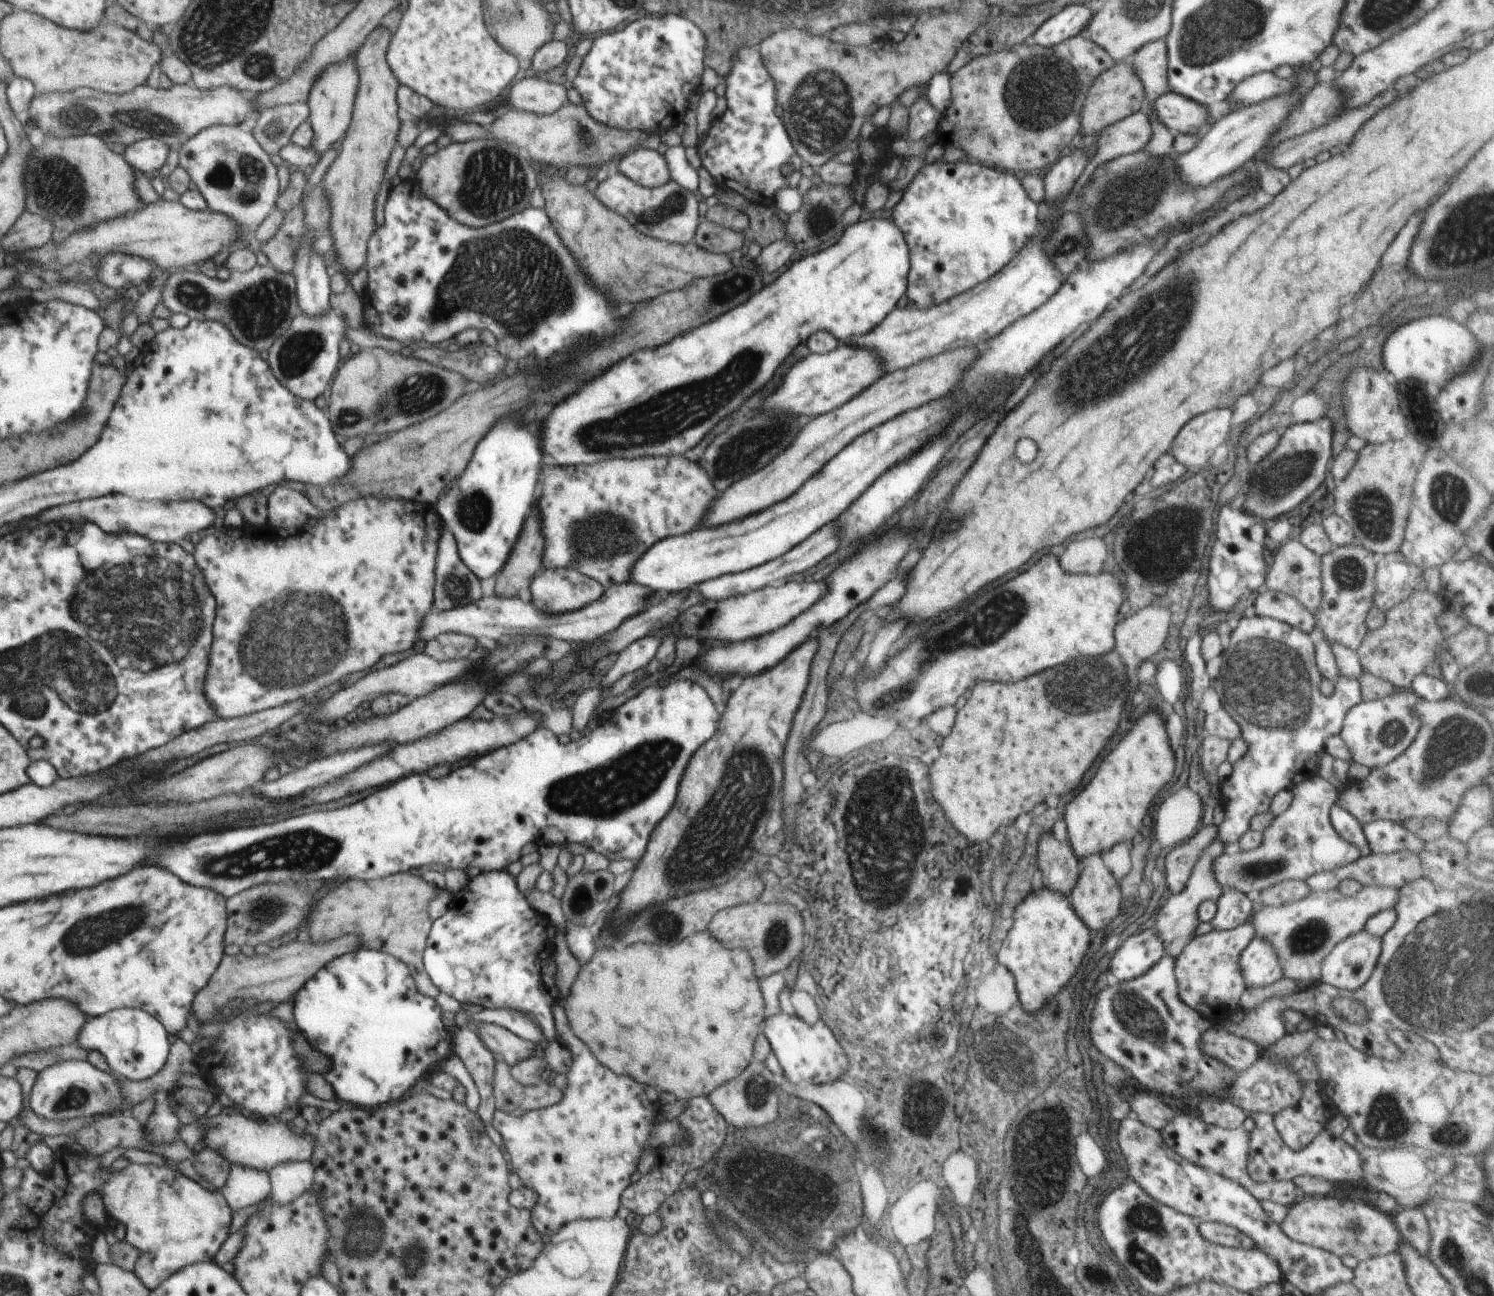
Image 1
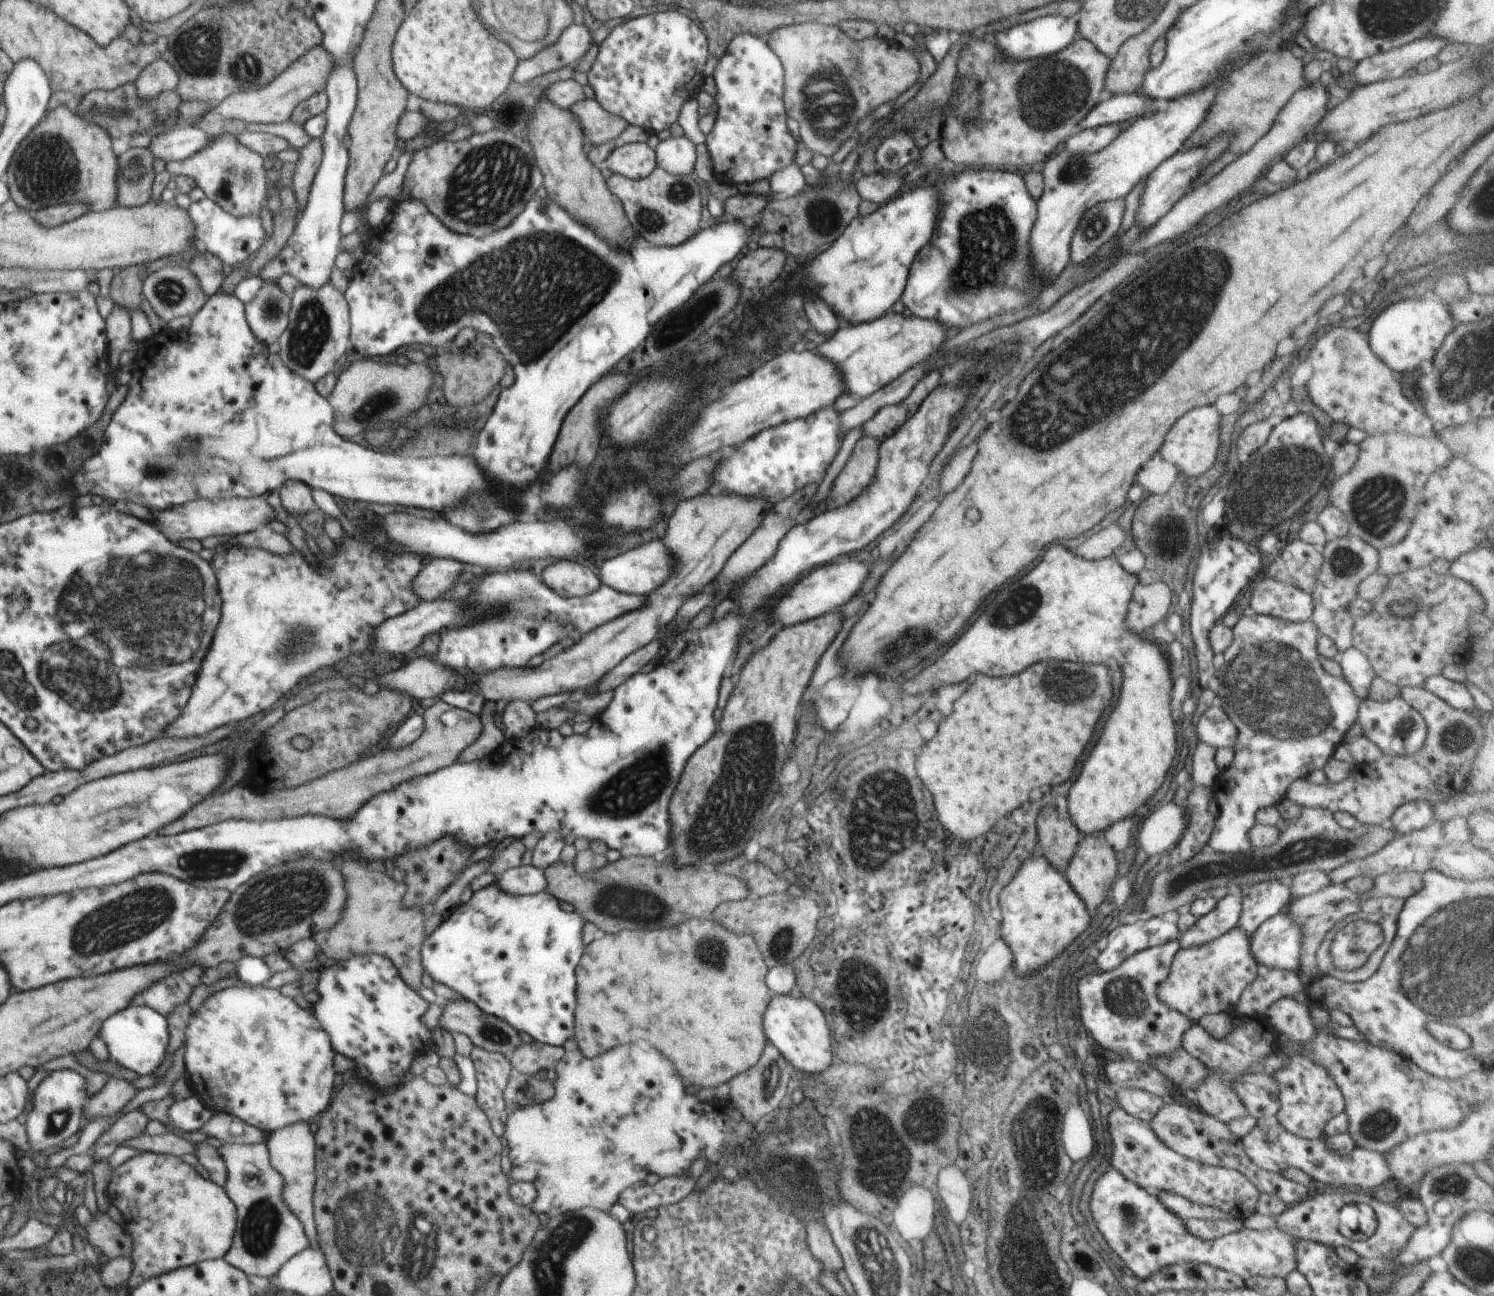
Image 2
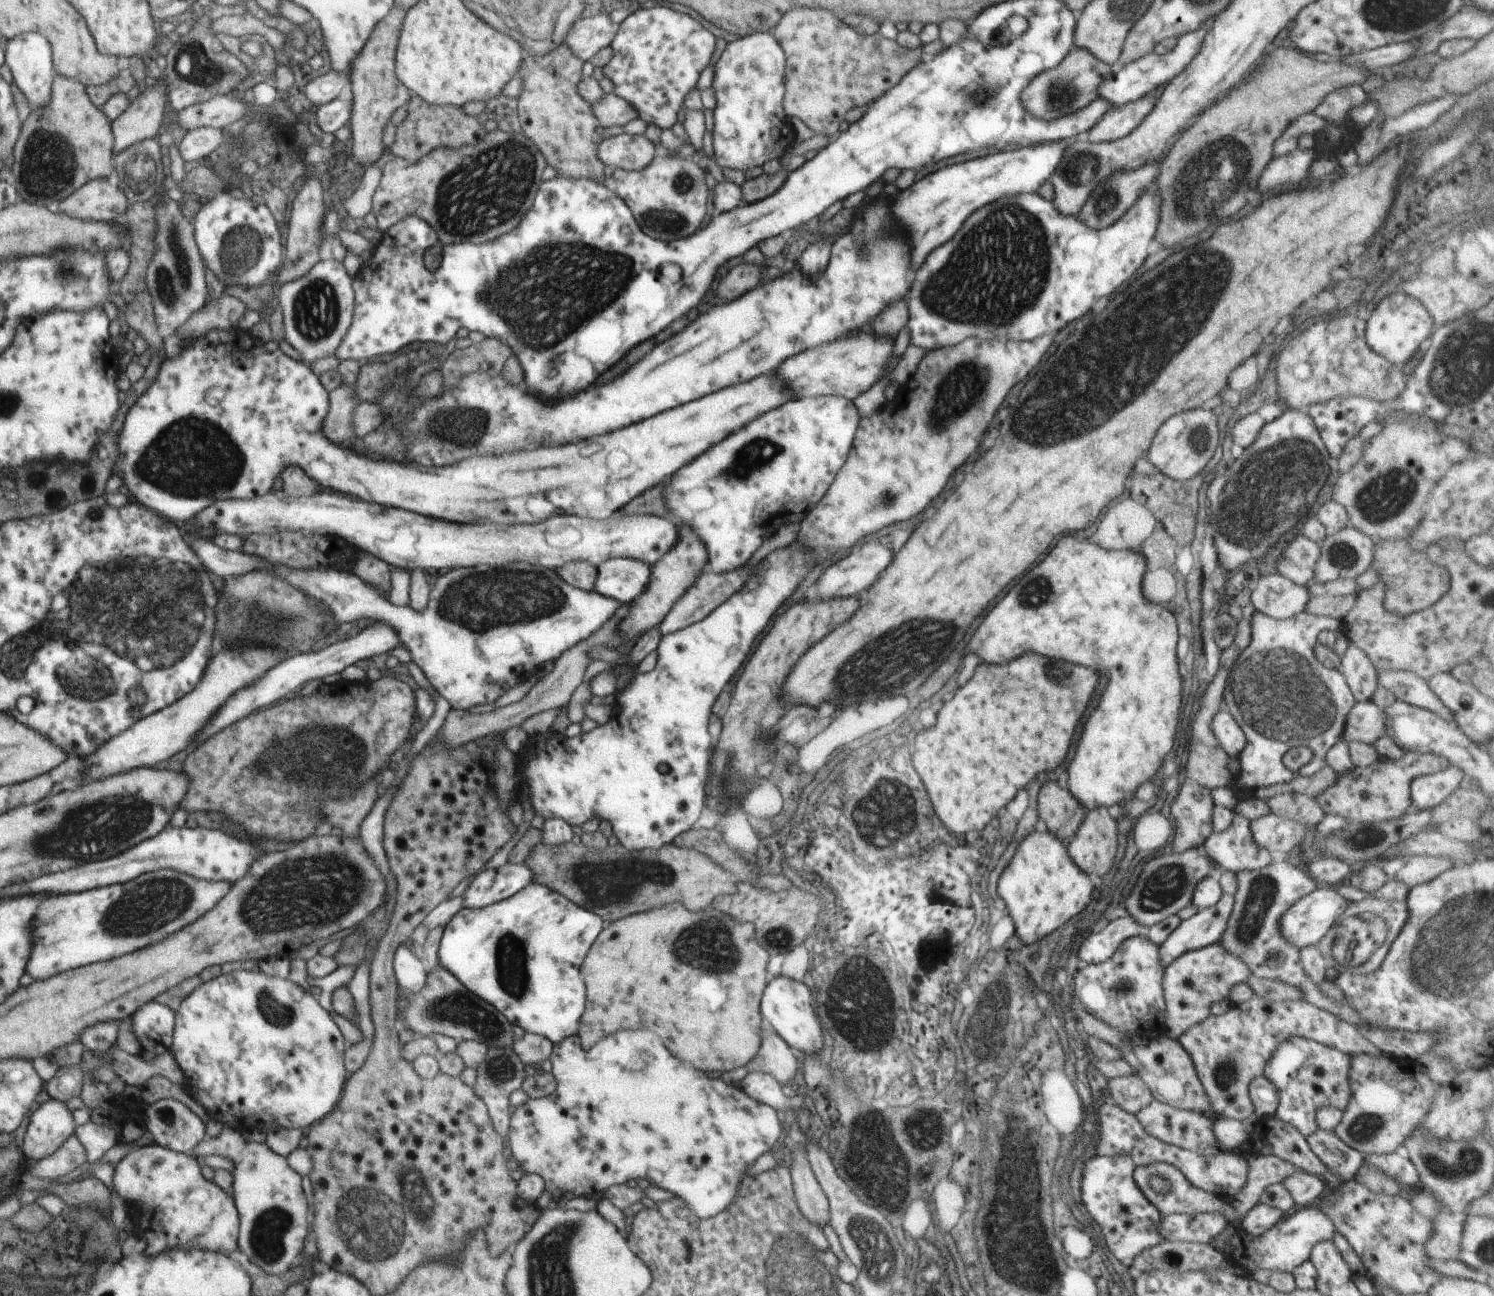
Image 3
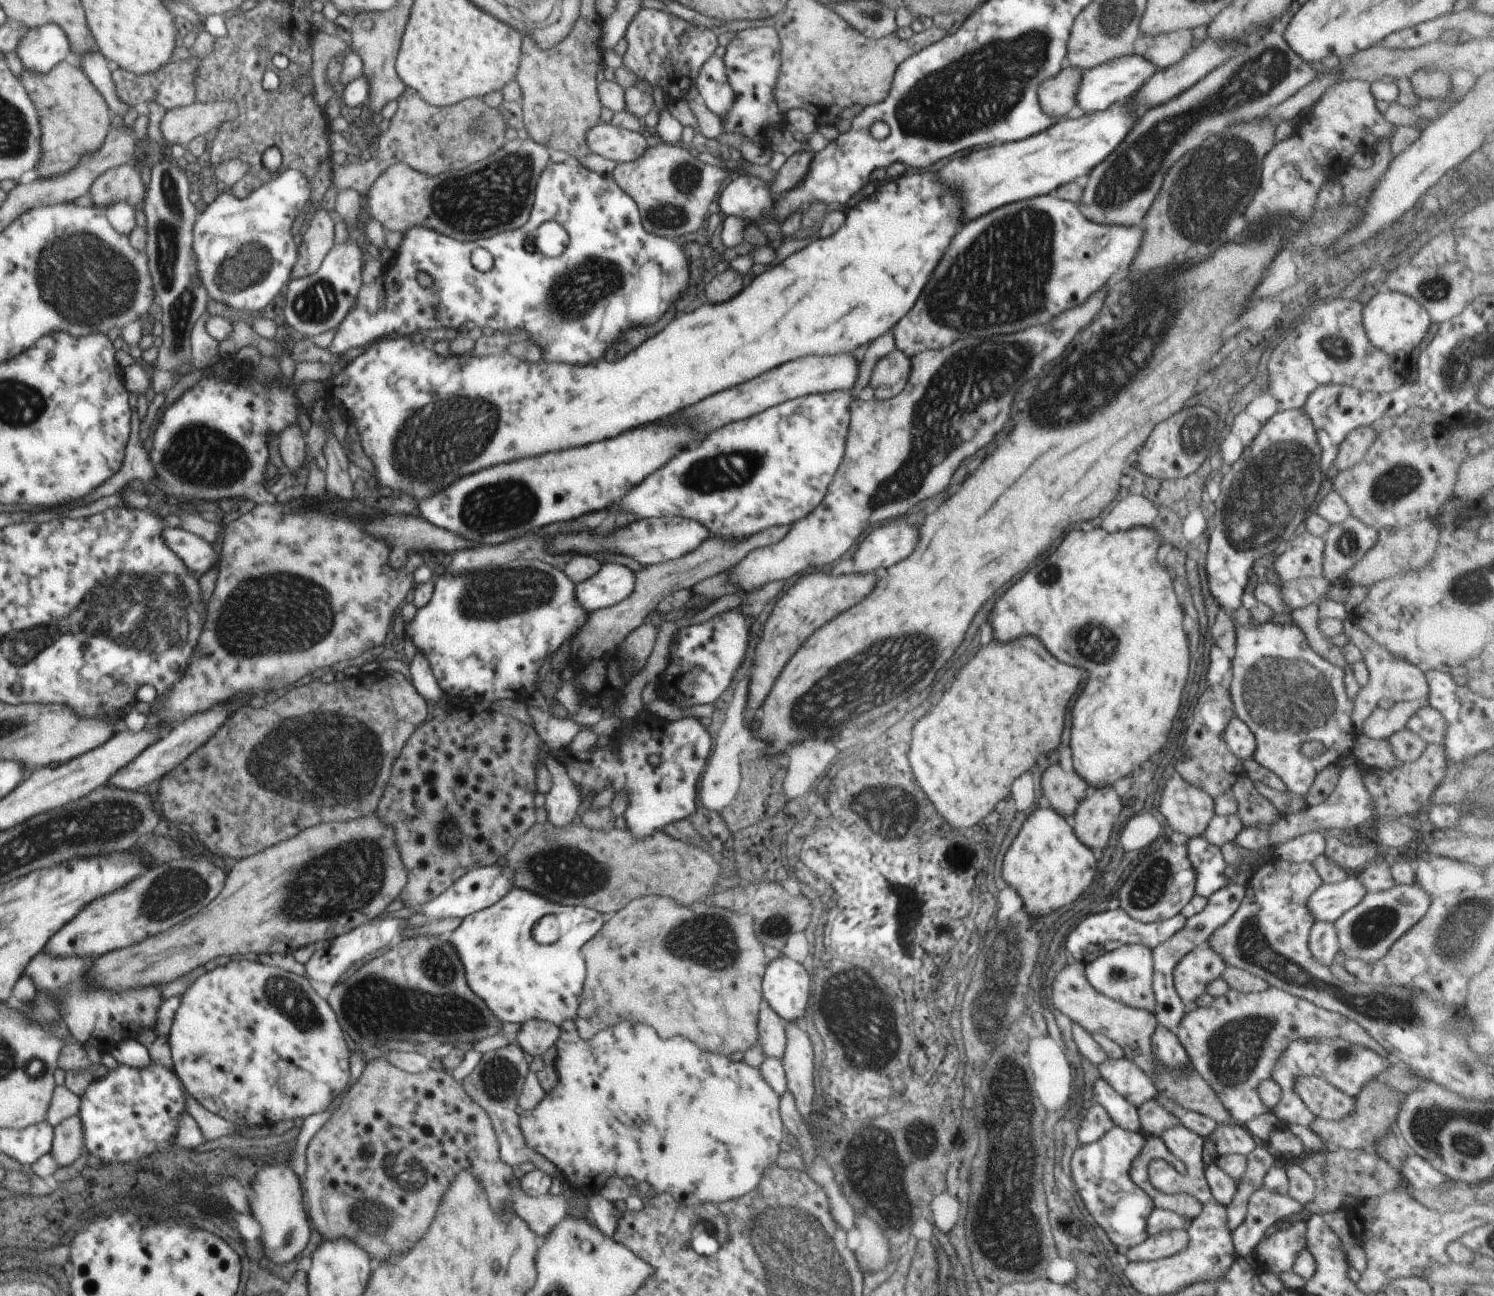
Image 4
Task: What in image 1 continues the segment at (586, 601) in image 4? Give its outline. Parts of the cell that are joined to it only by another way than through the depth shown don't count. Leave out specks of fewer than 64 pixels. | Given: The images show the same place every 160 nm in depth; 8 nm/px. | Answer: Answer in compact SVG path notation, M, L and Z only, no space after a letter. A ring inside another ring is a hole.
M944 395L868 430L845 446L834 458L831 458L798 492L794 492L784 502L770 506L764 512L746 516L742 520L733 520L722 526L696 528L692 532L658 541L637 559L631 568L628 581L637 582L639 585L651 588L654 592L673 593L696 587L704 581L722 575L744 572L754 566L759 567L786 554L790 548L794 548L796 544L806 540L810 534L820 530L824 524L838 518L852 502L856 502L868 490L868 486L872 486L872 482L876 482L886 470L890 470L890 466L896 466L898 462L910 458L930 436L940 436L944 432L944 426L952 420L952 408L951 396Z

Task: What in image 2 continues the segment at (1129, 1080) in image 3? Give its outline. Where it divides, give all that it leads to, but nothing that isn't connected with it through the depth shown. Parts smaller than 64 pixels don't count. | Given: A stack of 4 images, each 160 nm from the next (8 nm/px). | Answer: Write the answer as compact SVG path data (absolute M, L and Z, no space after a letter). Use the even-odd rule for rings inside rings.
M1140 1089L1117 1090L1116 1102L1132 1116L1150 1122L1167 1100Z

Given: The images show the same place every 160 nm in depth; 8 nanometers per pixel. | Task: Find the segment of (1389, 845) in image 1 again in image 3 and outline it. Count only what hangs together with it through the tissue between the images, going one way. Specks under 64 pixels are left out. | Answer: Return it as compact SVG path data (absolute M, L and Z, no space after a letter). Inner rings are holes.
M1456 765L1438 771L1434 776L1416 778L1411 784L1410 810L1430 810L1444 802L1456 788L1466 784L1467 775Z

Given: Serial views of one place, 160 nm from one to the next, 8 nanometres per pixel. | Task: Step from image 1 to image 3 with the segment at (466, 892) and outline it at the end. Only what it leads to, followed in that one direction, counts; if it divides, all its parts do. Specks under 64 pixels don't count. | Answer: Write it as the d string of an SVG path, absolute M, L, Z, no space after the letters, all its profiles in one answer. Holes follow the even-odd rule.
M532 882L510 898L500 902L492 903L482 908L464 907L460 909L445 926L437 958L439 964L447 971L450 971L462 983L462 986L465 986L472 994L495 1006L513 1025L520 1026L526 1033L546 1037L555 1045L564 1040L564 1038L576 1035L579 1032L580 1017L582 1012L584 1012L584 1004L586 1002L584 982L582 982L582 976L580 976L580 964L584 962L586 952L590 950L590 946L594 944L594 940L598 938L603 928L604 921L594 911L589 911L585 907L570 902L565 896L547 886Z

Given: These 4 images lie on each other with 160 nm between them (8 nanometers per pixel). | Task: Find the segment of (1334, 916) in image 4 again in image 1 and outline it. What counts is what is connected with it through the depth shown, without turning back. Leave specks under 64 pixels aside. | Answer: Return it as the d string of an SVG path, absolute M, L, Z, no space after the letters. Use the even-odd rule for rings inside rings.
M1256 936L1242 951L1239 965L1248 989L1271 985L1282 977L1281 966L1272 945Z

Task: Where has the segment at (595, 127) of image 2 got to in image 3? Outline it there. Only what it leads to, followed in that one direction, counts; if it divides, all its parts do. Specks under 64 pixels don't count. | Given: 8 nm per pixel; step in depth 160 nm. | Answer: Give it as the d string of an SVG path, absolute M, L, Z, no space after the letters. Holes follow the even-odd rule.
M614 93L604 95L600 101L590 106L598 126L602 128L624 127L630 120L638 117L637 110Z

